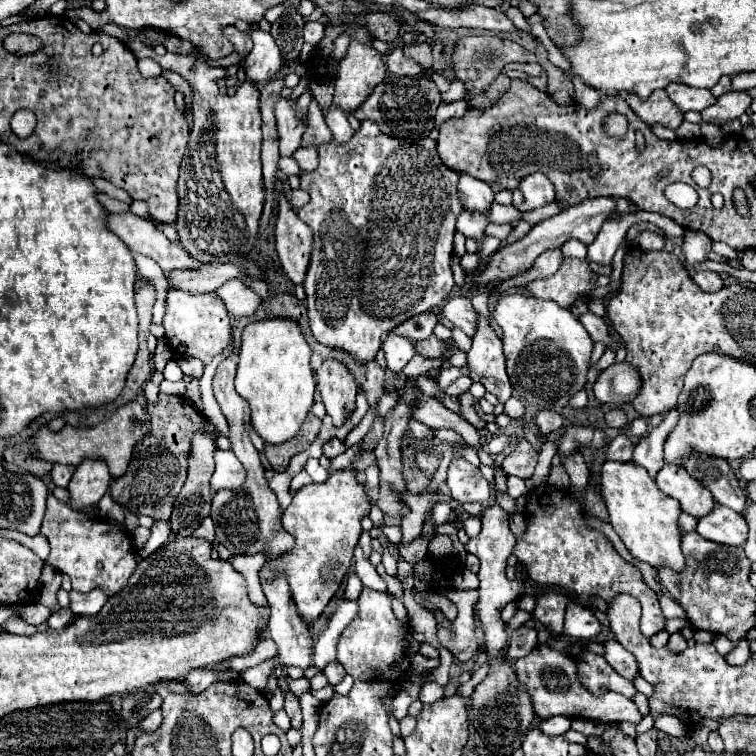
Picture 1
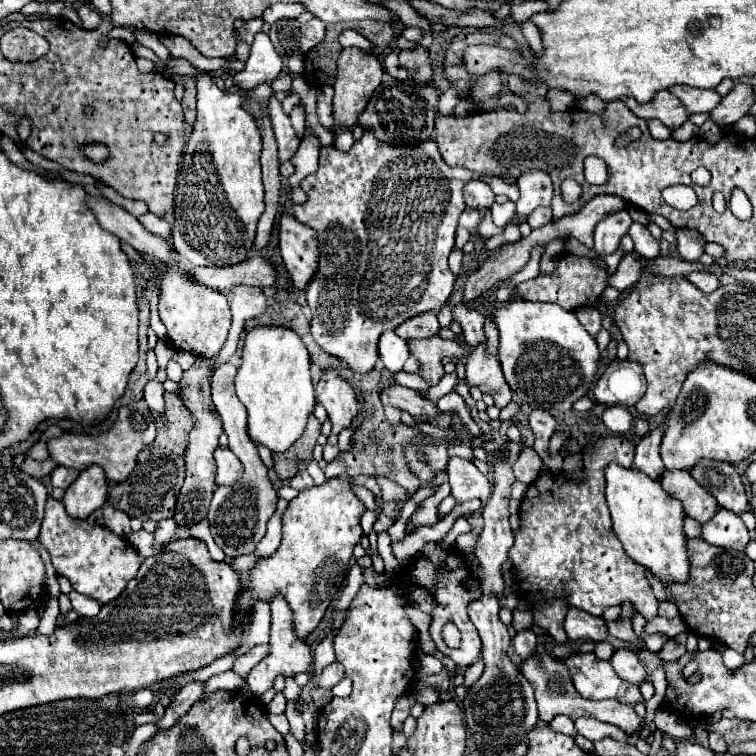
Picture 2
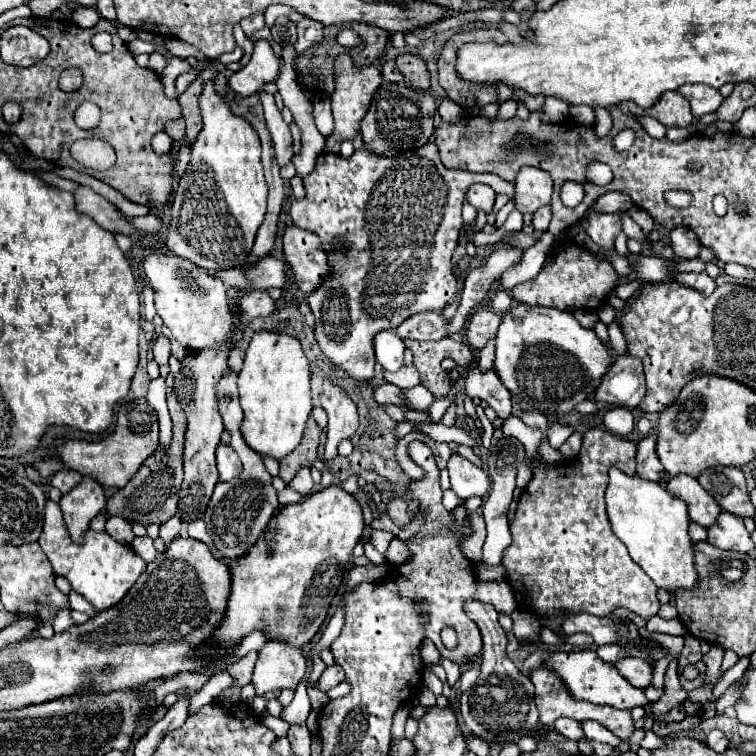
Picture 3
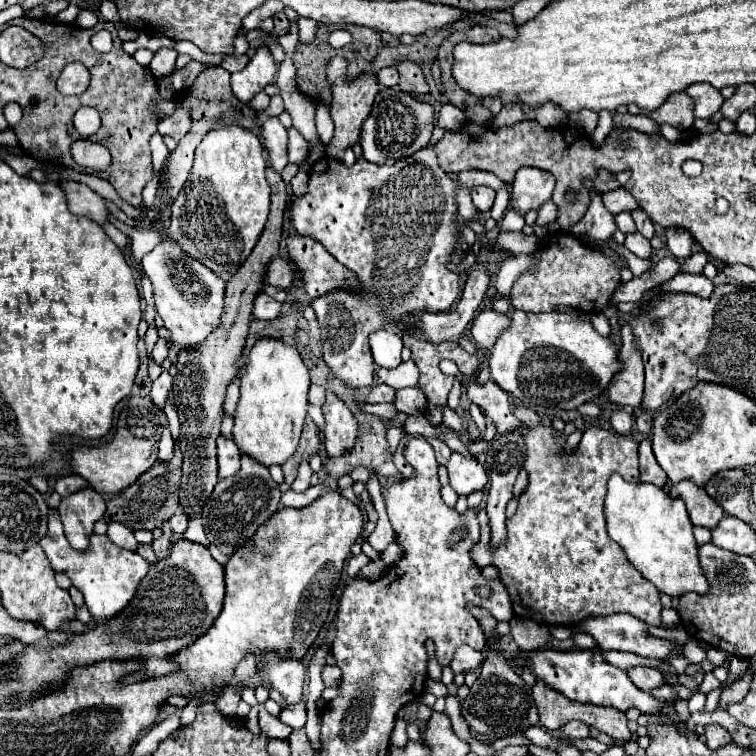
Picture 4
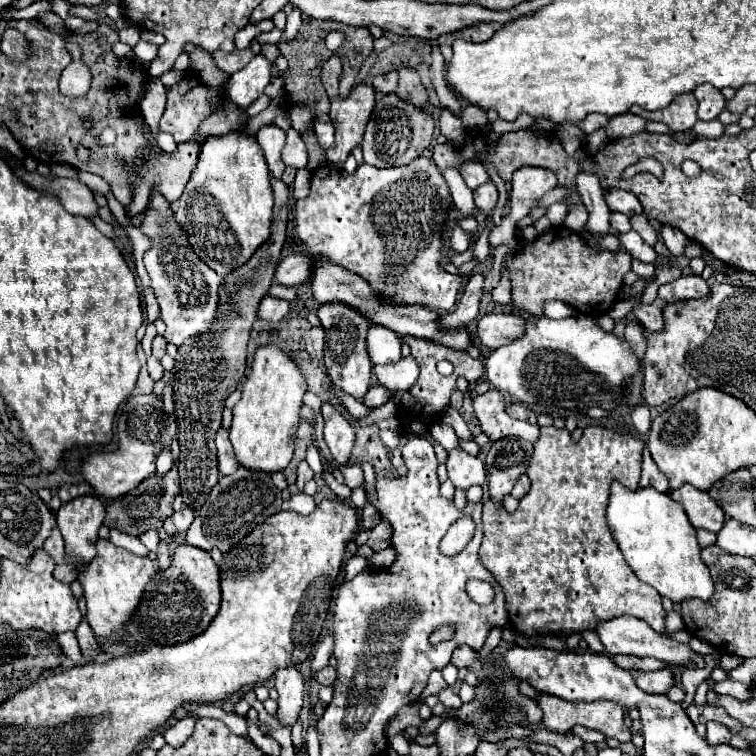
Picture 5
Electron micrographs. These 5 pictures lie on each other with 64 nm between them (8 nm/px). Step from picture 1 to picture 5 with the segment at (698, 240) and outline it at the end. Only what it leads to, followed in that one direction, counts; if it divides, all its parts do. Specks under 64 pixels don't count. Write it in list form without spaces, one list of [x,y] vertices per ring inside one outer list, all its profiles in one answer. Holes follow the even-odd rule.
[[[662,226],[660,234],[662,234],[664,244],[666,244],[666,248],[670,250],[672,256],[682,256],[682,254],[684,254],[684,246],[686,246],[686,242],[688,242],[686,234],[682,234],[682,232],[680,232],[678,228],[674,228],[674,226]]]

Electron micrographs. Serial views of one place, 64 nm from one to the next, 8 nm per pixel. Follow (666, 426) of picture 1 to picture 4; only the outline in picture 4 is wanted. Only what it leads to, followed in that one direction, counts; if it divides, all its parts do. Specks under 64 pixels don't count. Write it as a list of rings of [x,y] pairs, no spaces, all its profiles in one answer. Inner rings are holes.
[[[648,438],[640,444],[640,482],[650,482],[658,488],[664,488],[668,482],[666,472],[658,466],[658,462],[652,454],[652,446],[650,446]]]

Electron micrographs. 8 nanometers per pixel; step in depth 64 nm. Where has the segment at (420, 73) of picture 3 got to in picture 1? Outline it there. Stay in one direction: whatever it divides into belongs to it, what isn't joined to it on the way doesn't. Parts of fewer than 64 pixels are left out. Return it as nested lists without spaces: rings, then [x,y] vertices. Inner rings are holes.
[[[428,42],[410,44],[410,46],[404,46],[402,50],[404,50],[404,56],[412,58],[414,62],[418,62],[422,66],[422,72],[432,68],[432,52],[430,52],[430,44]]]

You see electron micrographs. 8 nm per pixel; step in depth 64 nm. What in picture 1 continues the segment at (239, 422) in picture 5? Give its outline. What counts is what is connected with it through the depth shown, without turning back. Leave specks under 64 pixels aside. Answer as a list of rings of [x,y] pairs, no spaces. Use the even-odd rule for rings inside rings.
[[[286,318],[252,322],[242,332],[236,392],[250,404],[252,428],[266,444],[282,444],[294,438],[314,402],[314,372],[310,370],[310,346],[298,324]]]

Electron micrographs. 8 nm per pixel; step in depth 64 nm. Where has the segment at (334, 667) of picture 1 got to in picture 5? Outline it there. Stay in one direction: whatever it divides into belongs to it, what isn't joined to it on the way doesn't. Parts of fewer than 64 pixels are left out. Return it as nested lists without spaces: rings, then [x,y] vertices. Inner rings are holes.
[[[326,666],[326,668],[318,670],[318,672],[314,674],[314,680],[316,680],[318,684],[322,684],[322,686],[332,686],[332,684],[336,682],[336,668]]]

